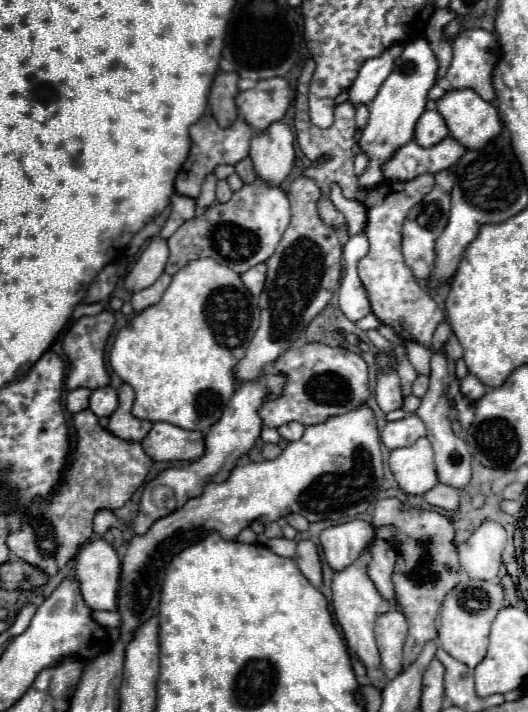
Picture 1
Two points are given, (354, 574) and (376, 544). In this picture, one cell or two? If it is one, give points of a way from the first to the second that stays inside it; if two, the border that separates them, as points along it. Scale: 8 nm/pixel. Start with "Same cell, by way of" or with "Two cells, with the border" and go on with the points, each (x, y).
Two cells, with the border (366, 550), (369, 550), (372, 555), (370, 568), (368, 568), (369, 577), (375, 583), (377, 591), (384, 597), (384, 600), (392, 604)

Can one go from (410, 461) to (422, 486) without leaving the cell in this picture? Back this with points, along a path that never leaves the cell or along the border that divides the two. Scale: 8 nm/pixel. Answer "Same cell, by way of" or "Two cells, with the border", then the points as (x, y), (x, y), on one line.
Same cell, by way of (418, 474)

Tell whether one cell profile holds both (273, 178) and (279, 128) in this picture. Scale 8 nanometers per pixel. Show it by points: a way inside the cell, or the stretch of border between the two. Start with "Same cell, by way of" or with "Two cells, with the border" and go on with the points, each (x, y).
Same cell, by way of (285, 154)

